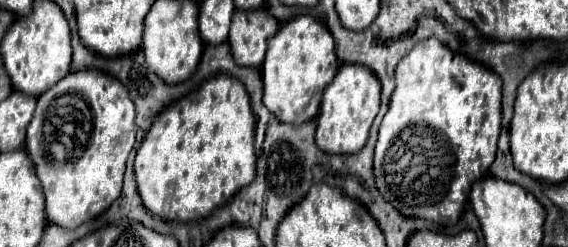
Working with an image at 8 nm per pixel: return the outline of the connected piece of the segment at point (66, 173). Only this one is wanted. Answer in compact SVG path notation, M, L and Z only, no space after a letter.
M78 71L58 81L48 93L38 97L36 113L28 125L24 149L34 161L36 175L42 183L46 197L46 217L64 229L76 229L78 225L104 213L122 193L122 177L126 169L128 153L136 141L136 111L128 97L128 89L116 77L98 71Z

